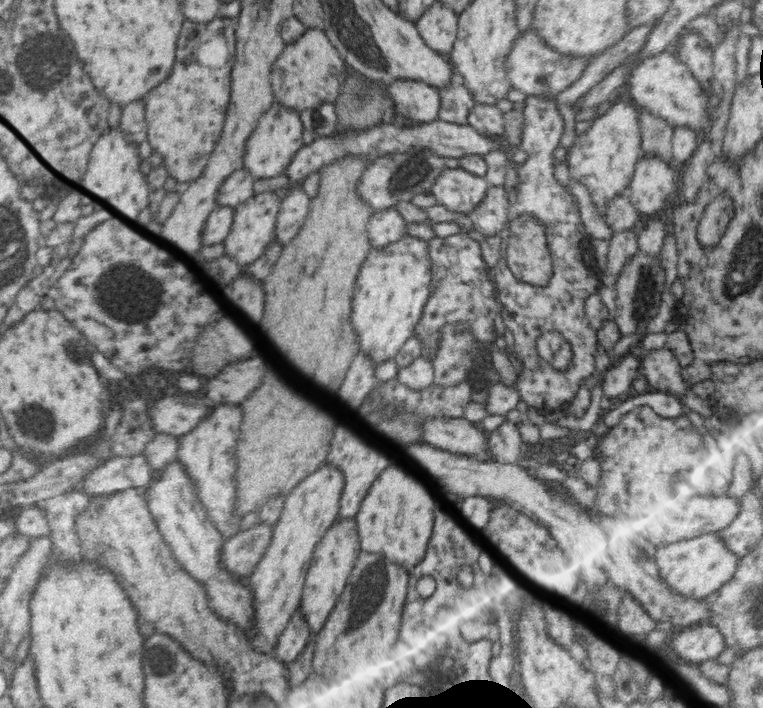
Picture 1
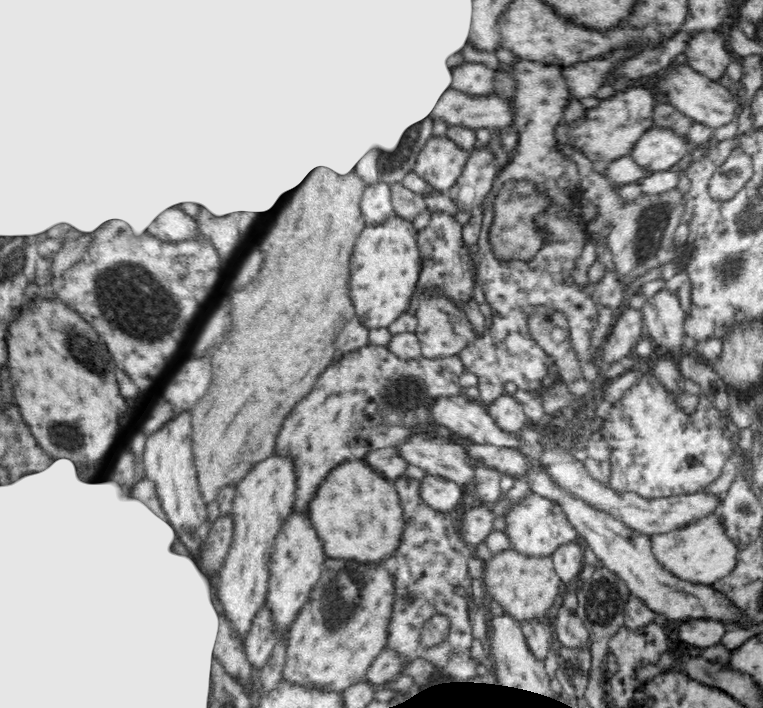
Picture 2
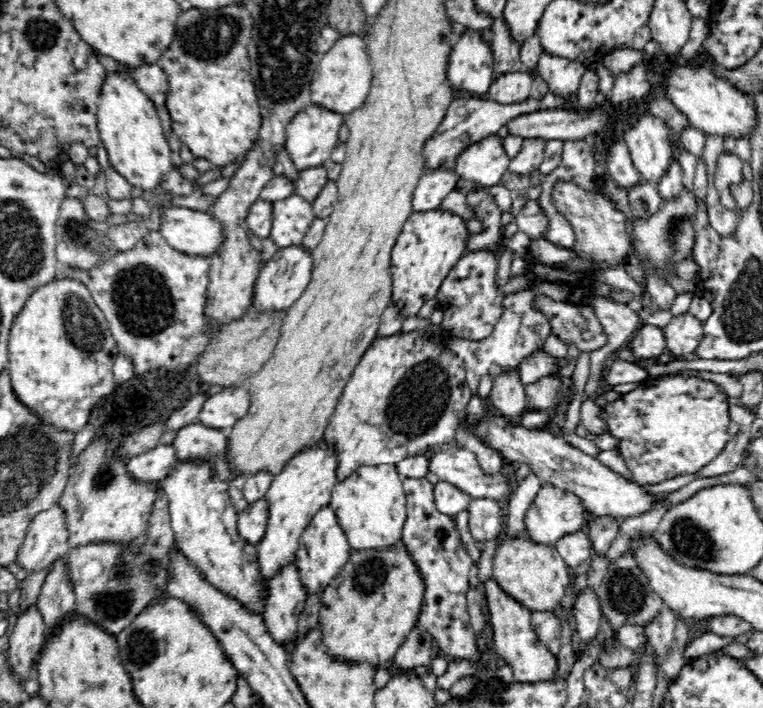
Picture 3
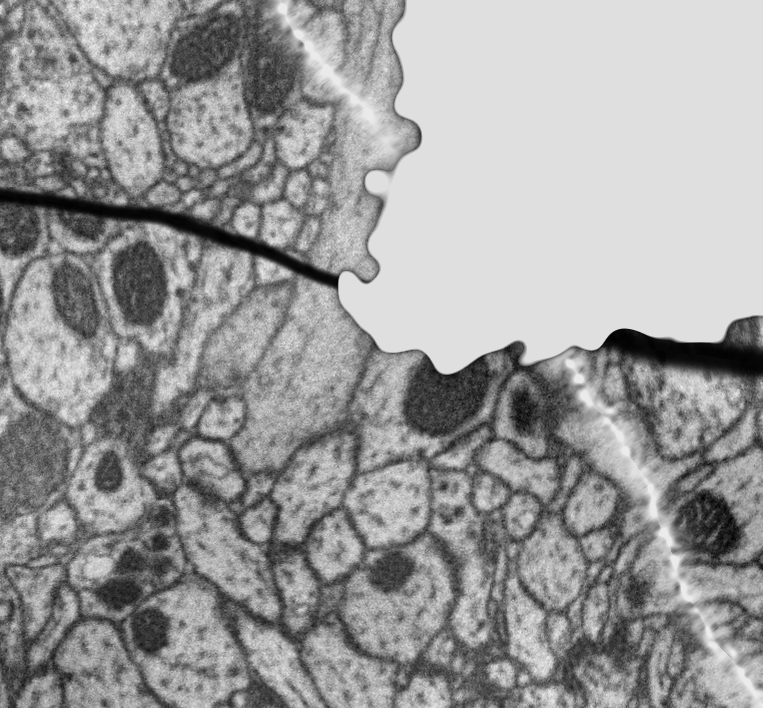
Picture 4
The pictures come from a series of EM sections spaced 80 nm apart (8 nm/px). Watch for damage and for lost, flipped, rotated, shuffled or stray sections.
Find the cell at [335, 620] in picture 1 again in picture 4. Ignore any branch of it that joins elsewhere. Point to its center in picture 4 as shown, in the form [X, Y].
[402, 595]

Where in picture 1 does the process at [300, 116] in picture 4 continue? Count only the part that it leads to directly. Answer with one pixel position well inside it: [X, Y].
[280, 134]

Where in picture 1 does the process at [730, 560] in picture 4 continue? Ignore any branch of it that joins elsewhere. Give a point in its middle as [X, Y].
[701, 566]

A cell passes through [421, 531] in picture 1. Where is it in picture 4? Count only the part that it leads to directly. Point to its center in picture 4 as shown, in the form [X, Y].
[389, 502]

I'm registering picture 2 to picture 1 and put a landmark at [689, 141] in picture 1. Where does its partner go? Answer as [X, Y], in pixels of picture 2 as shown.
[705, 128]

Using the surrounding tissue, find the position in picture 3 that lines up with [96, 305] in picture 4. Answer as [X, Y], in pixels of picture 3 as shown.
[98, 320]

